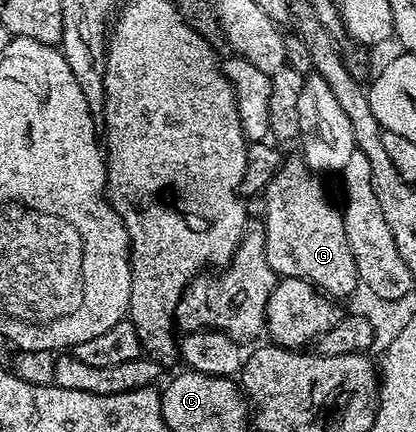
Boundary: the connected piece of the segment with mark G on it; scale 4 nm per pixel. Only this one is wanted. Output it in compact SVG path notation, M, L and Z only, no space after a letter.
M305 172L305 178L274 178L271 181L265 191L265 199L267 198L265 248L269 268L273 268L276 276L305 280L332 299L340 300L339 298L349 297L354 292L355 286L360 285L359 273L353 260L353 252L349 248L349 240L345 236L342 209L336 203L335 206L331 203L322 179L318 173L309 176L309 172Z

